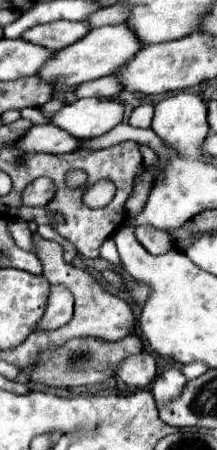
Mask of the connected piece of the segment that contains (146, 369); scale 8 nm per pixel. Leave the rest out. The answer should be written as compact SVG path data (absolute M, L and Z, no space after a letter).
M143 351L139 355L127 357L121 363L121 367L117 371L117 377L121 377L121 373L123 373L123 381L129 387L135 387L135 389L147 387L155 379L155 363L153 363L151 353Z

